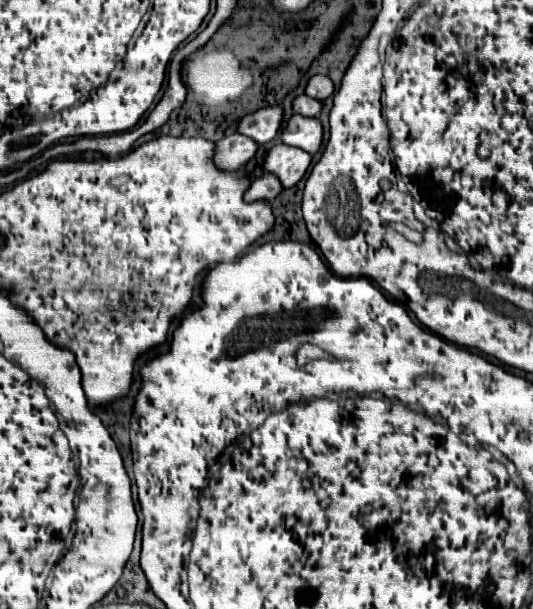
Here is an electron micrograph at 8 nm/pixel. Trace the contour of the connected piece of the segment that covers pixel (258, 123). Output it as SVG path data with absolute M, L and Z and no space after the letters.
M272 106L272 108L260 108L258 112L244 116L238 122L236 132L252 138L256 144L266 144L272 138L276 138L280 126L282 126L282 108Z

